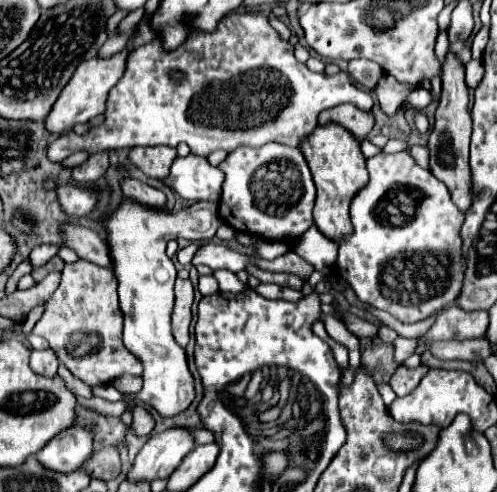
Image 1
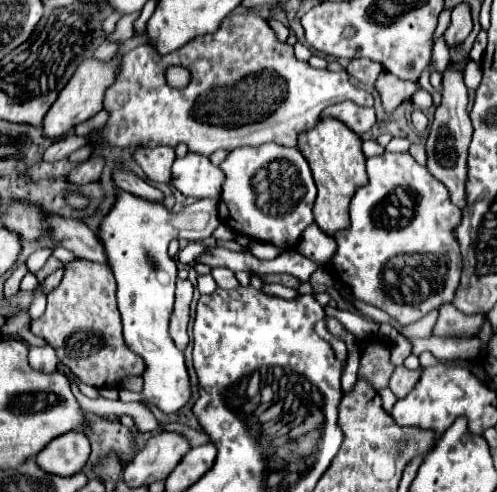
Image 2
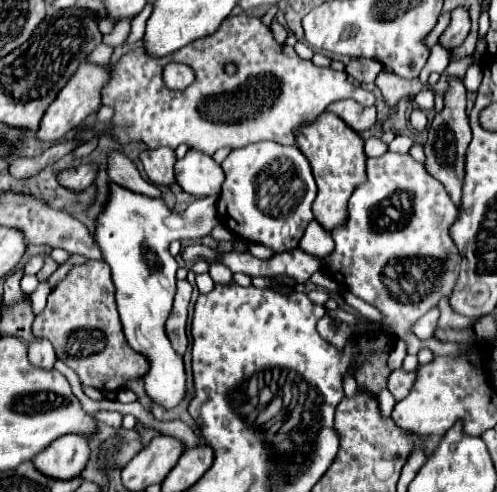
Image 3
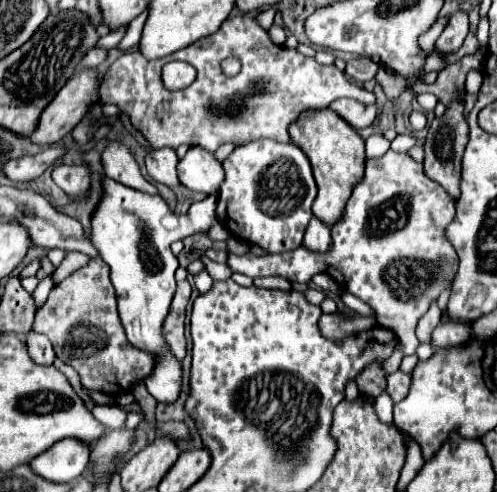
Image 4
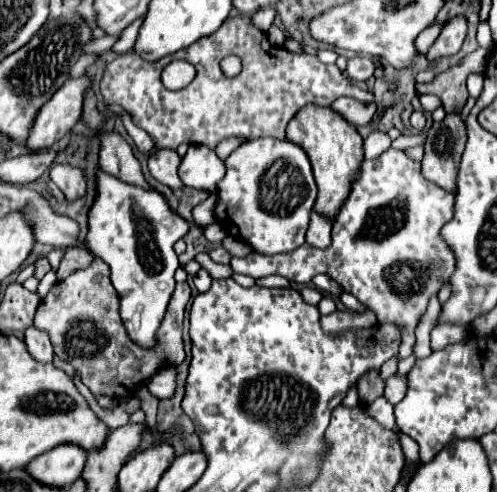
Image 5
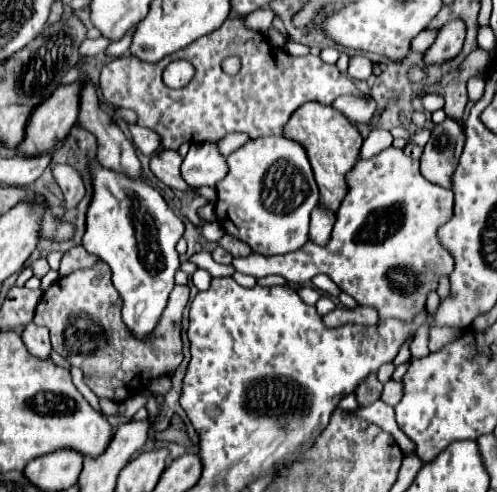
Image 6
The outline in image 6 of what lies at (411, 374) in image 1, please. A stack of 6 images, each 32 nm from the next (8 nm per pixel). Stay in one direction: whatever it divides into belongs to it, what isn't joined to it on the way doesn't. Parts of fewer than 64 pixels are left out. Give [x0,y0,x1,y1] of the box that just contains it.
[380,380,402,406]

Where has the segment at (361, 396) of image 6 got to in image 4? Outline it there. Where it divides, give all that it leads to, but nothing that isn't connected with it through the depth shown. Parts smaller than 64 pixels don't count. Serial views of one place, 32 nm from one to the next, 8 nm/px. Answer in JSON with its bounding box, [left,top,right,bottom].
[356,366,386,400]

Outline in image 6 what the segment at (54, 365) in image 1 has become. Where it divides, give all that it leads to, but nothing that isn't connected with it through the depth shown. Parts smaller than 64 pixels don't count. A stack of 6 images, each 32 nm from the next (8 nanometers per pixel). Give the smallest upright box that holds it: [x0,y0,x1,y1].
[22,322,52,358]

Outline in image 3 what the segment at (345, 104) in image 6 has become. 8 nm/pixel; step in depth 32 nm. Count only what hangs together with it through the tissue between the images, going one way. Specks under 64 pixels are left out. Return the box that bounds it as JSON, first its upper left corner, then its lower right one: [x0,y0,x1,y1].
[328,100,376,132]

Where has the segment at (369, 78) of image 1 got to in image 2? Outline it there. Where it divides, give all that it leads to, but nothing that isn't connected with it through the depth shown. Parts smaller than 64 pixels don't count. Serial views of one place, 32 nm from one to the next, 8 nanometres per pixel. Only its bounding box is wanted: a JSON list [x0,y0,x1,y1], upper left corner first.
[346,58,382,86]

